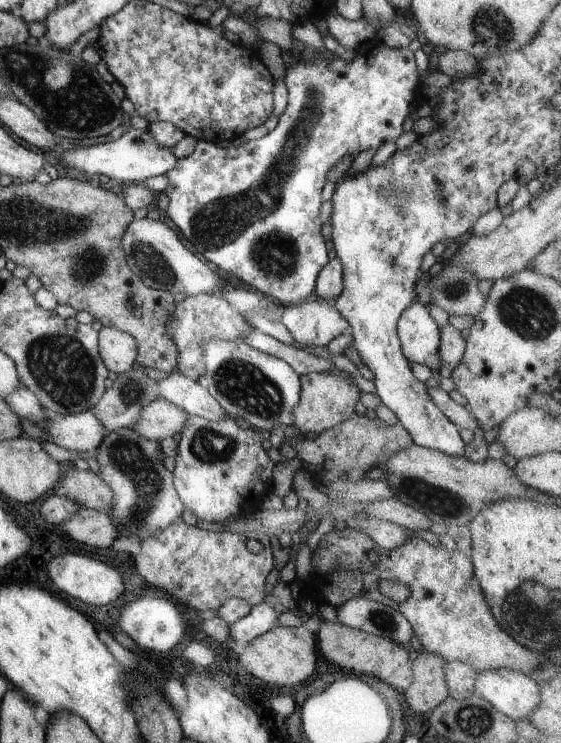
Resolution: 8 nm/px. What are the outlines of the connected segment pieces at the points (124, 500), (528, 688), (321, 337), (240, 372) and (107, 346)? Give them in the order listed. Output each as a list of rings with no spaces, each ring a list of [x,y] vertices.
[[[134,427],[109,432],[97,448],[100,476],[115,496],[110,516],[119,528],[120,537],[134,534],[141,542],[149,539],[150,534],[172,524],[185,509],[173,483],[173,472],[164,466],[164,456],[156,439],[143,437]]]
[[[509,670],[477,672],[475,690],[512,720],[527,718],[541,701],[541,687],[529,676]]]
[[[320,298],[285,307],[281,322],[296,342],[309,347],[326,347],[336,336],[349,330],[348,321],[333,303]]]
[[[212,339],[203,345],[203,359],[205,360],[205,373],[203,384],[208,392],[220,403],[228,416],[248,420],[252,428],[277,432],[282,426],[293,424],[293,410],[298,406],[301,397],[301,377],[284,360],[268,353],[253,349],[242,341],[221,341]]]
[[[103,326],[99,330],[99,355],[106,368],[120,376],[136,366],[137,342],[126,332]]]

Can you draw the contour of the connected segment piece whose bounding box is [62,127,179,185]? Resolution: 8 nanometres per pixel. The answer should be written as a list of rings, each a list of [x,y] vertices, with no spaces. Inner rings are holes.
[[[129,128],[117,140],[112,140],[104,144],[96,144],[87,148],[76,147],[74,150],[67,150],[62,155],[62,160],[70,168],[79,170],[81,173],[92,177],[94,174],[104,174],[112,180],[122,180],[127,185],[129,183],[143,182],[151,176],[166,174],[173,169],[178,159],[172,147],[159,144],[150,131],[138,128]]]

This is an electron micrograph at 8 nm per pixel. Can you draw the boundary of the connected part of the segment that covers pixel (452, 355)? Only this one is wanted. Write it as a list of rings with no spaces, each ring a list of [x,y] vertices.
[[[449,322],[440,327],[441,343],[439,355],[441,356],[441,378],[451,376],[454,368],[458,366],[466,348],[466,339],[455,326]]]

